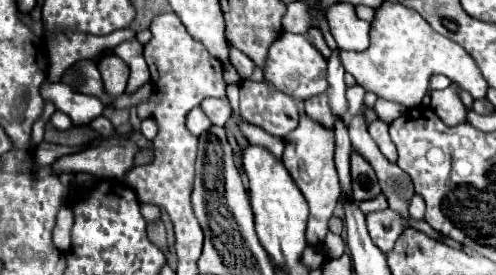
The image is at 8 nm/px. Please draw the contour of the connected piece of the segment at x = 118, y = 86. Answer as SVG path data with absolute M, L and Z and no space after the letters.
M106 57L98 63L102 81L104 81L104 93L117 97L125 92L126 81L128 81L128 65L118 57Z

